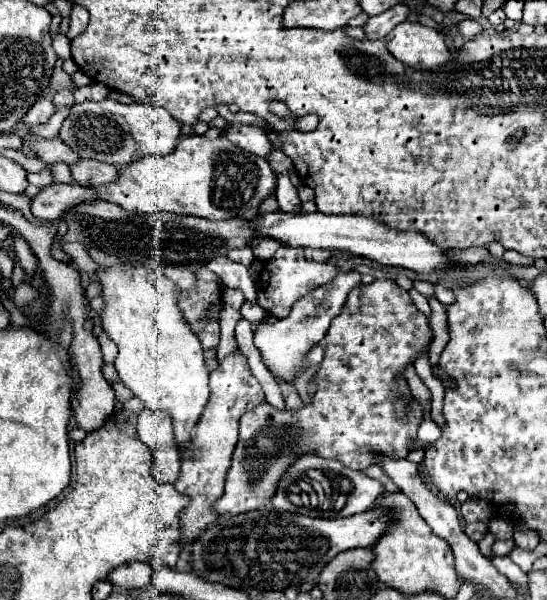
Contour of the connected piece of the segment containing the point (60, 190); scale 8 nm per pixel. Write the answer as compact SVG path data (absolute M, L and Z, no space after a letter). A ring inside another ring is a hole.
M78 183L72 185L48 185L32 199L32 215L38 219L60 219L64 211L74 205L98 201L98 193L92 187L82 187Z

